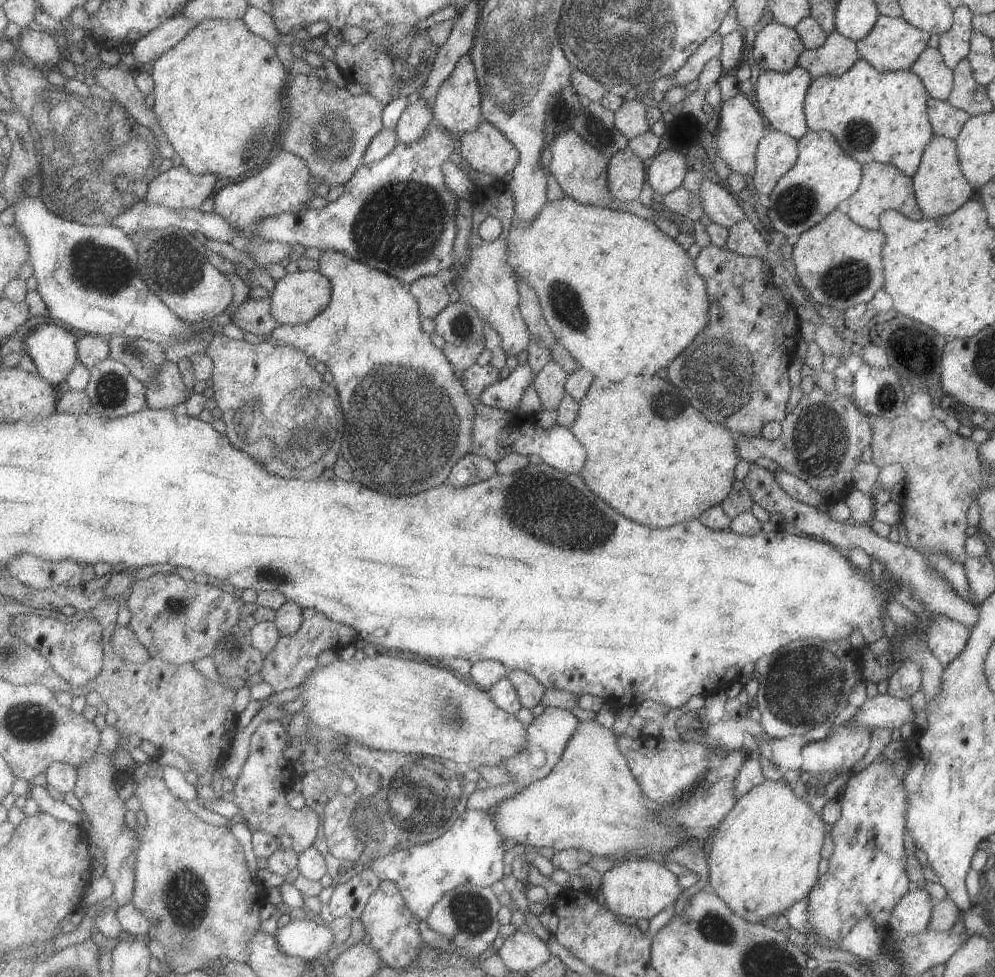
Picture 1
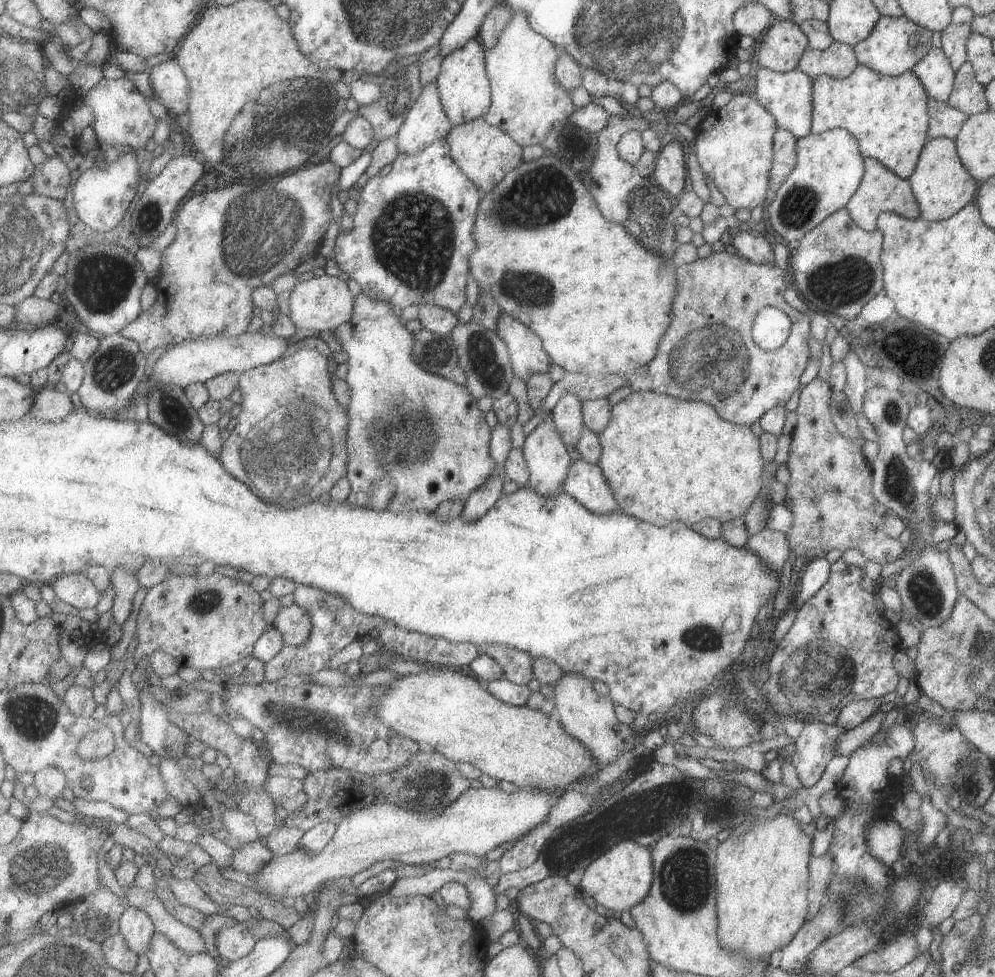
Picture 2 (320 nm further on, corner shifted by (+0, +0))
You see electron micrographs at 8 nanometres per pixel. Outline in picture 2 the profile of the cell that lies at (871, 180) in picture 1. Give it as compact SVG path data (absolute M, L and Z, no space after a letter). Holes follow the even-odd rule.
M870 157L863 160L864 172L859 187L844 207L853 223L862 230L876 230L876 221L881 212L888 211L905 219L920 217L917 202L911 193L911 186L907 179L901 179L890 172L881 162Z

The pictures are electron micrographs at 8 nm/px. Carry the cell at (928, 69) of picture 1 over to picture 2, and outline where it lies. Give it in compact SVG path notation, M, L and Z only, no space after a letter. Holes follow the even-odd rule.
M931 48L911 71L919 80L928 99L947 103L954 82L954 73L941 48Z

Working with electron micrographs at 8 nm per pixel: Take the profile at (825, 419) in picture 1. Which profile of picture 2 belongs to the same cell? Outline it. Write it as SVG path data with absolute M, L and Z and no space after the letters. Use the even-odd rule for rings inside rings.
M817 377L809 384L801 388L799 402L795 409L798 414L797 422L792 432L791 444L789 444L789 459L787 469L789 482L786 484L787 494L782 505L789 508L793 514L793 524L785 532L789 548L795 552L795 556L803 556L808 560L825 556L833 549L845 551L855 549L863 554L866 560L873 560L883 565L893 562L906 552L897 539L885 534L883 530L883 517L873 510L876 501L871 494L870 466L863 456L861 446L857 446L857 440L850 440L841 436L835 429L830 416L830 397L832 391L827 381Z

